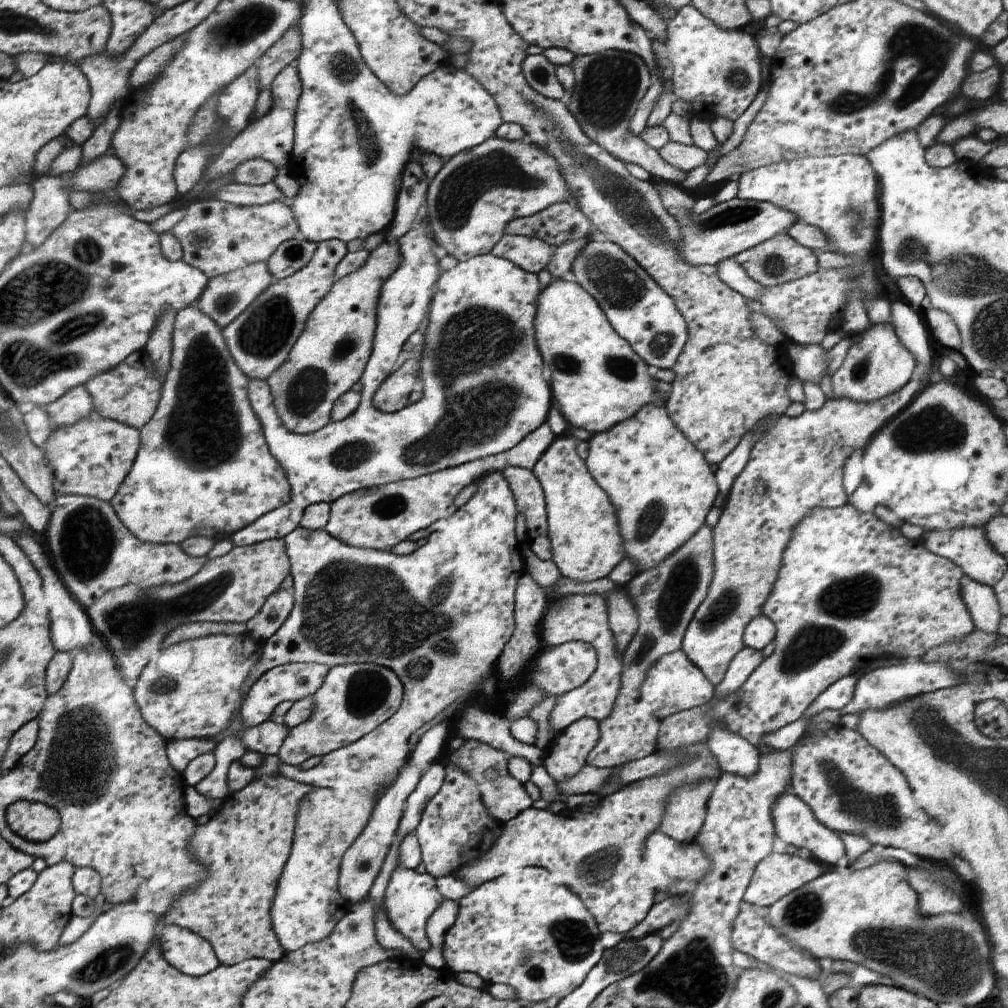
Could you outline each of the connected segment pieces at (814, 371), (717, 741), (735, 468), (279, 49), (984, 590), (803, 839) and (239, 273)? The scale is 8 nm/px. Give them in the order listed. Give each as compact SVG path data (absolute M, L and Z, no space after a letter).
M845 336L829 350L822 348L822 345L803 345L794 341L787 341L787 344L794 376L802 384L812 382L818 385L822 376L832 376L840 368L851 340Z
M718 722L710 727L706 742L722 772L747 779L758 772L761 754L757 748L741 736L729 733Z
M768 415L760 420L751 432L747 432L737 447L724 459L719 462L715 472L715 481L718 487L718 496L713 502L713 507L707 512L705 523L712 528L720 518L723 508L728 500L729 492L736 477L742 472L744 465L748 462L753 444L761 441L772 430L777 421L776 415Z
M299 22L288 28L286 34L255 64L259 76L260 90L268 89L280 71L296 62L302 50Z
M964 576L961 593L975 628L987 633L997 632L1003 614L1000 612L993 587Z
M790 792L780 795L771 808L772 822L775 834L784 840L786 844L793 844L799 849L806 849L811 852L812 858L818 858L830 866L846 854L842 839L829 828L826 828L815 816L810 807L804 804L795 794Z
M267 261L255 262L244 268L211 277L206 290L199 296L195 304L223 329L232 320L238 318L243 311L246 311L274 282L276 282L276 278L269 271Z

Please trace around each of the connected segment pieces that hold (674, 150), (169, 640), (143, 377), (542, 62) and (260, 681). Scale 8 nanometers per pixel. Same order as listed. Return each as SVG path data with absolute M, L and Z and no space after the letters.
M670 140L658 152L662 160L685 173L708 160L708 153L696 145L683 145Z
M187 622L170 631L167 637L164 637L162 646L168 648L190 639L210 635L227 635L230 633L240 636L245 634L246 629L247 626L244 623Z
M146 350L127 356L118 367L112 371L96 375L84 386L95 401L98 417L128 425L140 430L150 422L155 414L163 383L163 378L157 374L155 363Z
M528 55L522 63L522 72L530 88L549 99L565 100L566 90L558 80L555 66L543 55Z
M288 663L268 669L261 674L247 692L243 708L239 712L243 728L250 728L262 724L272 718L272 712L277 704L290 700L296 702L313 694L322 686L325 676L331 668L318 663Z

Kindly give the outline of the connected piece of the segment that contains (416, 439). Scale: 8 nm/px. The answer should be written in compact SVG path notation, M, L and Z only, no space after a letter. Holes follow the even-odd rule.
M416 218L414 224L412 223L411 229L404 233L400 237L400 252L401 252L401 264L400 269L394 272L392 276L385 283L385 289L378 295L376 305L376 328L373 338L372 354L366 363L364 372L360 377L360 384L362 384L361 401L358 408L345 419L341 421L330 421L326 426L323 426L320 430L313 433L302 434L297 432L290 432L283 421L281 420L277 408L273 403L271 387L267 381L261 381L260 379L252 379L252 408L256 408L256 416L262 425L262 432L266 439L266 444L272 453L272 456L279 461L280 467L286 472L286 478L291 486L291 499L274 508L270 512L266 512L252 522L250 526L246 526L242 531L236 532L231 537L234 547L250 546L268 539L283 539L287 534L290 534L295 528L298 528L301 524L301 518L303 511L308 506L318 503L326 503L331 505L337 498L349 492L356 492L360 489L372 489L381 487L382 485L393 483L399 480L413 479L424 475L430 475L436 471L442 469L449 469L468 461L475 461L476 459L483 459L498 453L510 450L513 446L516 446L523 438L526 438L531 432L534 432L541 424L546 422L548 411L552 406L553 398L551 396L550 380L547 378L547 371L545 370L545 364L536 348L536 341L534 336L534 317L536 314L536 299L541 291L538 287L538 275L526 272L519 266L516 266L510 260L494 256L491 252L483 255L478 255L468 259L467 261L458 261L456 266L452 269L443 271L438 265L434 255L434 248L436 246L434 238L432 238L432 232L426 220L420 220ZM430 310L428 314L428 326L425 330L425 344L423 346L423 358L420 362L419 376L423 380L424 389L422 398L411 405L406 405L395 413L385 413L373 407L373 396L378 390L378 387L394 372L394 362L402 350L402 345L407 341L410 334L414 334L418 328L420 328L420 322L424 320L426 312Z

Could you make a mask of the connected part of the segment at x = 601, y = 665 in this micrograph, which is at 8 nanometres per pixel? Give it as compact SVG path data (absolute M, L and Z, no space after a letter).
M574 594L556 597L547 604L547 611L542 622L542 638L547 646L555 647L570 641L584 641L585 643L591 644L597 652L597 667L593 675L582 686L576 687L563 695L559 695L555 700L554 706L549 714L548 724L551 730L556 733L559 733L563 728L566 728L579 718L591 718L595 723L599 723L612 714L612 709L614 708L615 700L621 687L623 652L621 654L615 645L613 632L609 627L608 609L605 598L596 594Z

